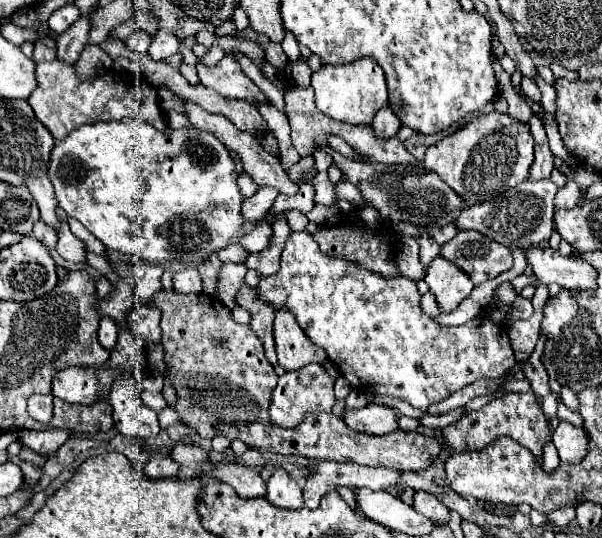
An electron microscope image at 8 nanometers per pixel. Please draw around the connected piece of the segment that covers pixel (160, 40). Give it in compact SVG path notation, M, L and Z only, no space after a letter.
M158 29L152 35L152 43L150 43L150 51L148 53L150 53L150 57L154 61L162 61L162 59L174 55L178 51L178 45L180 45L180 41L172 33Z

